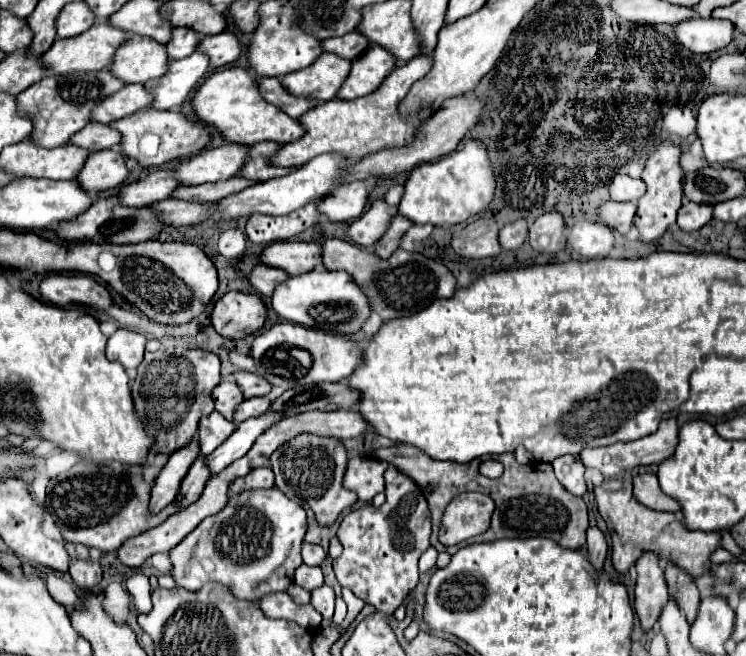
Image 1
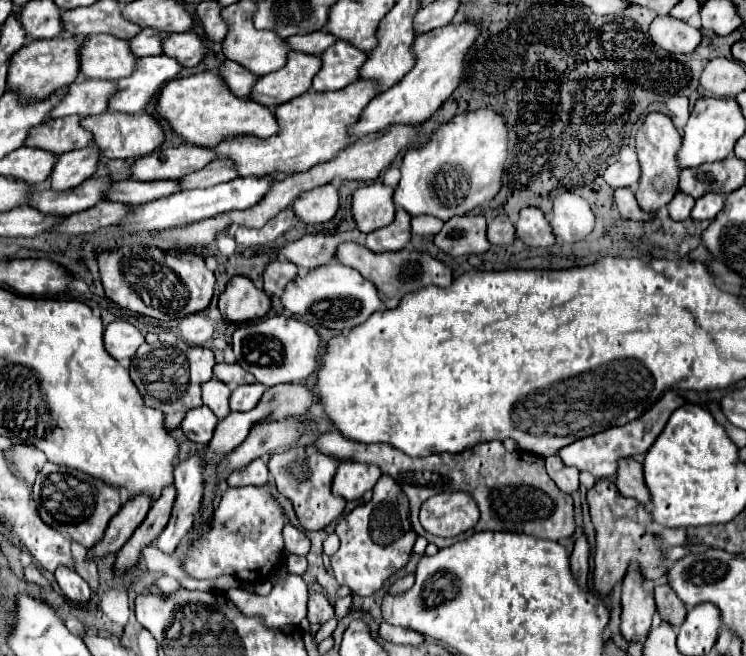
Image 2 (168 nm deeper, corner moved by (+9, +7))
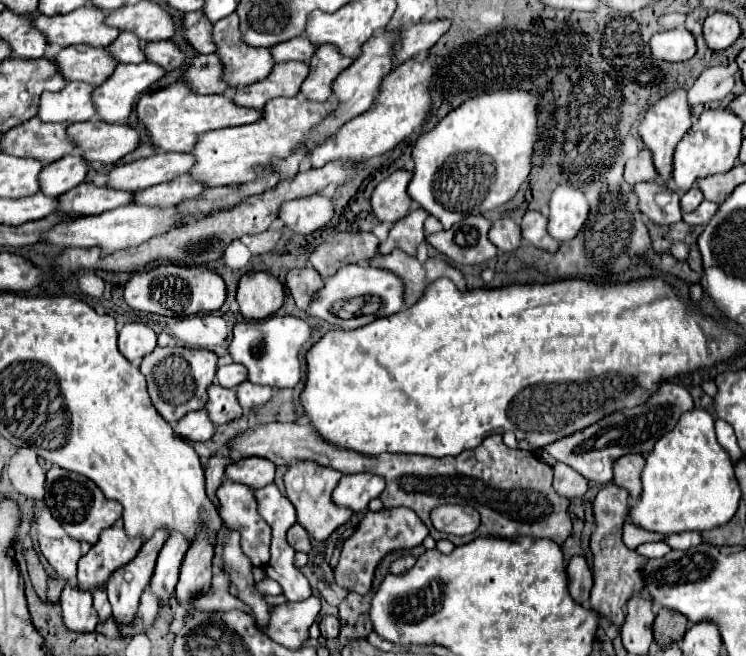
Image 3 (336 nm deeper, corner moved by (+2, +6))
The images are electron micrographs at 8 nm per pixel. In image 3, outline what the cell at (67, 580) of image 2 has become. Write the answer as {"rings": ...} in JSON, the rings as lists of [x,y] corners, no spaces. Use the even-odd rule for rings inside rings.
{"rings":[[[66,585],[60,597],[60,607],[62,607],[62,621],[70,631],[90,633],[96,629],[98,615],[92,605],[92,593]]]}

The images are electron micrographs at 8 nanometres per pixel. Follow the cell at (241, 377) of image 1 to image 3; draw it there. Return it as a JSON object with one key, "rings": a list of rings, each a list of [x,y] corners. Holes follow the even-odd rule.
{"rings":[[[230,363],[226,367],[218,367],[218,373],[216,373],[216,379],[222,387],[226,389],[234,389],[238,387],[242,381],[246,381],[246,367],[244,365],[236,365],[236,363]]]}

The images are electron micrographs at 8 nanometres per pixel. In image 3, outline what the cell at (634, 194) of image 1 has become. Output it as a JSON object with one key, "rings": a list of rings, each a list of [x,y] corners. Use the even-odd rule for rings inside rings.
{"rings":[[[642,149],[634,159],[626,163],[624,179],[630,185],[636,185],[640,181],[654,181],[658,177],[658,171],[652,163],[652,153],[648,149]]]}

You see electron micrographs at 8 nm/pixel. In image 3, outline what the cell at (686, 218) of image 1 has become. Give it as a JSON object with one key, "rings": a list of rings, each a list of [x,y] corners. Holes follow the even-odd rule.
{"rings":[[[694,185],[694,187],[692,187],[688,193],[684,193],[682,199],[680,199],[680,203],[682,203],[682,211],[684,211],[684,213],[694,211],[702,201],[704,201],[704,195],[702,195],[702,191]]]}

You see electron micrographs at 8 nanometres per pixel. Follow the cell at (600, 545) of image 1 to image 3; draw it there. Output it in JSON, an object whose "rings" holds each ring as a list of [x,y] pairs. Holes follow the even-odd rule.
{"rings":[[[582,555],[572,557],[566,567],[566,573],[568,573],[568,589],[572,599],[580,605],[586,605],[592,589],[592,571],[586,559]]]}

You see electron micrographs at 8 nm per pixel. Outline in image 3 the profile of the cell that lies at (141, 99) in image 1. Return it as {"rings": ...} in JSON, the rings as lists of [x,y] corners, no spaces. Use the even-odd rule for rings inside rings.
{"rings":[[[68,83],[62,91],[56,93],[44,93],[40,99],[40,107],[38,107],[38,117],[44,123],[76,123],[76,121],[88,121],[96,117],[96,109],[92,105],[92,95],[94,87],[88,83]]]}

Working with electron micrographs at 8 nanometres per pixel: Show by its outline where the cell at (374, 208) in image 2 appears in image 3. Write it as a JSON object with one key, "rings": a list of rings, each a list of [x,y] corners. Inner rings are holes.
{"rings":[[[400,169],[378,183],[372,195],[372,209],[382,223],[394,223],[404,215],[408,215],[412,205],[412,199],[406,191],[410,179],[412,179],[412,171]]]}

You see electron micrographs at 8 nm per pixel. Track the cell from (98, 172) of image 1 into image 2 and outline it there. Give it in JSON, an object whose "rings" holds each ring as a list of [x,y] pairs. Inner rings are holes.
{"rings":[[[87,146],[81,150],[71,150],[59,156],[59,162],[53,168],[53,176],[49,180],[53,190],[69,190],[89,180],[99,164],[101,152],[97,146]]]}

